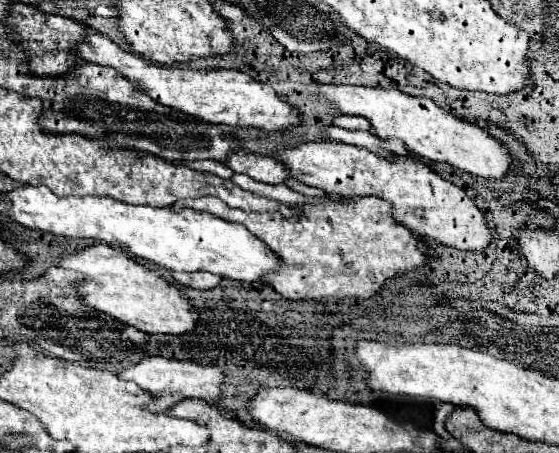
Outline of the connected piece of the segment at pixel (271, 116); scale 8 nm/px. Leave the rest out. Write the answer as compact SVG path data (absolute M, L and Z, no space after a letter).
M87 30L85 40L77 46L75 54L87 62L111 66L121 72L131 84L137 84L147 96L163 106L185 112L205 122L219 122L229 126L251 126L263 132L283 132L299 124L299 110L291 108L275 90L245 72L217 68L217 70L195 70L189 66L167 66L149 62L133 52L121 50L115 42L101 36L97 30Z

